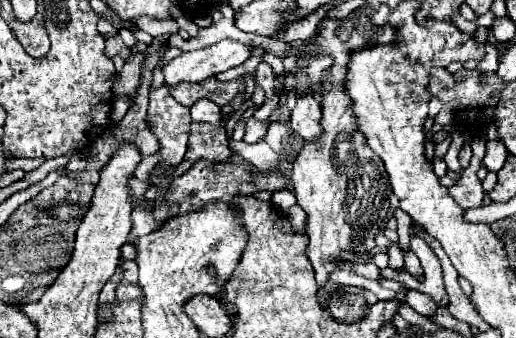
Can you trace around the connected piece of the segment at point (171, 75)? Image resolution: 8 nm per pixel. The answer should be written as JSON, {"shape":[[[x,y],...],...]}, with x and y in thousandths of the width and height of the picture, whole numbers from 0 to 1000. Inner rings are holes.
{"shape":[[[434,118],[391,148],[357,154],[345,172],[329,178],[329,189],[322,189],[322,254],[341,254],[349,243],[391,243],[407,225],[457,201],[488,166],[492,142],[496,136],[481,124]]]}

